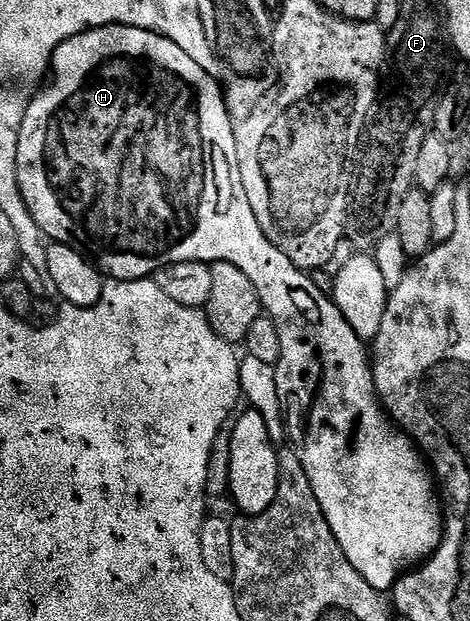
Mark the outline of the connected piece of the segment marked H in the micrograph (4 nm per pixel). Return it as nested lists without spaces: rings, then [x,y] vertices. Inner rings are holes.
[[[100,25],[97,29],[86,29],[84,33],[68,37],[53,53],[51,73],[52,69],[53,78],[50,79],[49,85],[42,84],[30,100],[23,115],[17,144],[19,187],[38,230],[42,234],[46,233],[50,242],[64,241],[87,251],[88,256],[110,278],[118,281],[145,279],[156,274],[162,265],[184,261],[226,261],[239,267],[239,271],[243,271],[247,279],[251,279],[257,298],[261,300],[262,310],[273,320],[279,331],[281,354],[275,368],[277,389],[282,395],[283,413],[287,418],[287,437],[289,433],[290,439],[293,440],[290,441],[292,448],[296,449],[297,457],[303,463],[307,479],[315,491],[315,499],[319,499],[319,507],[339,547],[343,547],[343,555],[351,559],[351,567],[355,567],[355,571],[359,571],[359,575],[363,575],[363,579],[367,579],[373,589],[392,590],[398,577],[420,566],[441,546],[443,505],[435,488],[434,474],[413,438],[395,427],[394,422],[387,416],[373,382],[373,366],[366,342],[362,341],[359,335],[355,335],[355,331],[333,302],[332,296],[326,290],[324,293],[309,278],[312,276],[306,270],[291,263],[291,259],[287,259],[287,255],[283,255],[283,251],[279,251],[279,247],[275,247],[275,243],[267,239],[263,227],[259,227],[259,219],[255,219],[255,211],[251,211],[251,203],[247,203],[247,191],[243,191],[243,175],[239,175],[235,143],[235,122],[225,106],[225,94],[218,78],[207,75],[207,71],[203,71],[203,67],[199,67],[199,63],[195,63],[195,59],[191,59],[191,55],[187,55],[187,51],[183,51],[183,47],[176,45],[171,38],[155,33],[152,29],[140,29],[134,25]]]

